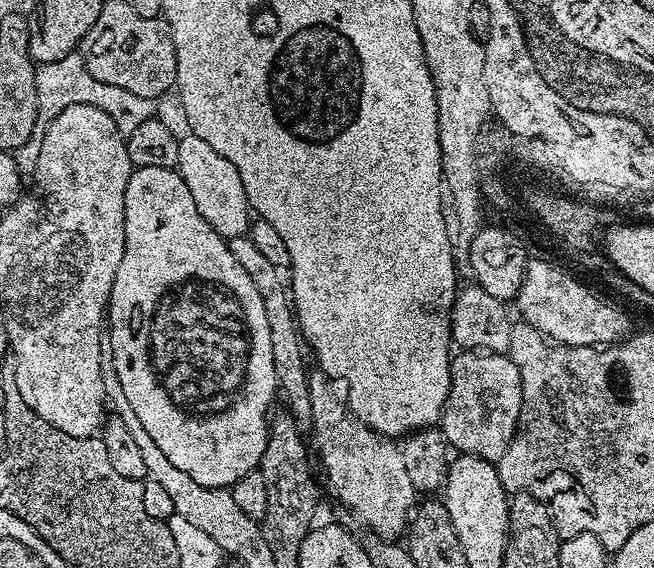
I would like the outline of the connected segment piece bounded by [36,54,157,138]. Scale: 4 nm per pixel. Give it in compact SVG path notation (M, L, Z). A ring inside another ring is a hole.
M71 54L58 62L41 64L36 70L36 85L38 86L38 100L40 115L51 118L62 114L70 106L98 106L98 110L106 110L110 118L118 126L125 138L134 134L142 123L153 119L157 115L153 101L149 98L138 98L138 94L130 94L130 90L122 90L118 86L110 86L106 82L98 82L94 74L84 65L84 57L80 54Z

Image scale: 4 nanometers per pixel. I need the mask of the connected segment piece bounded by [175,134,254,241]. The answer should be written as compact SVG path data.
M191 134L179 137L178 164L176 171L179 172L182 182L190 189L194 197L194 206L198 206L198 214L214 226L214 230L225 240L233 240L239 236L248 236L248 223L254 220L254 213L248 206L246 198L246 186L242 186L242 178L234 166L234 162L222 158L214 146L202 142L202 138Z

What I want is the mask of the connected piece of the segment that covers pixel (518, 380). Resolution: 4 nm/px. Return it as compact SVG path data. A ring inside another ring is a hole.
M464 350L453 359L452 386L444 404L442 431L457 453L500 461L516 433L521 410L522 378L511 356L503 352Z

